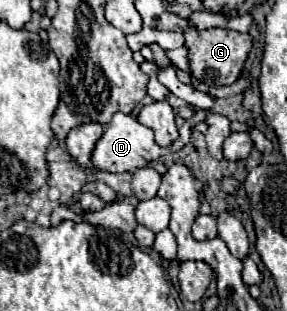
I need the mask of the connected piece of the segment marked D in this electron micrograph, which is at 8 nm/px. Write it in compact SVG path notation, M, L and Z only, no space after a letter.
M199 110L195 112L192 119L186 120L186 123L178 129L179 138L166 148L160 148L154 141L154 135L148 127L138 123L134 115L124 115L116 113L116 117L110 121L110 127L104 131L104 135L98 139L94 151L92 151L92 165L100 171L110 171L110 173L134 173L140 167L150 165L158 157L176 152L190 142L192 132L190 129L199 122L203 122L206 117L206 111Z

